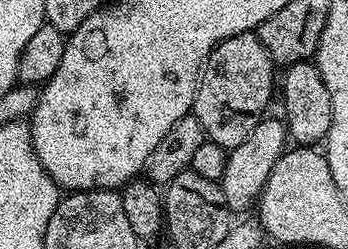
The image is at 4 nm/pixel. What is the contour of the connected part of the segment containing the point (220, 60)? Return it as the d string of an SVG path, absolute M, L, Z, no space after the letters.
M243 31L222 41L208 54L204 70L200 72L191 114L196 116L211 142L231 149L242 145L242 141L250 137L250 129L254 129L254 125L258 125L267 112L264 110L272 99L272 91L274 95L272 70L272 58L266 53L259 34L251 31Z

